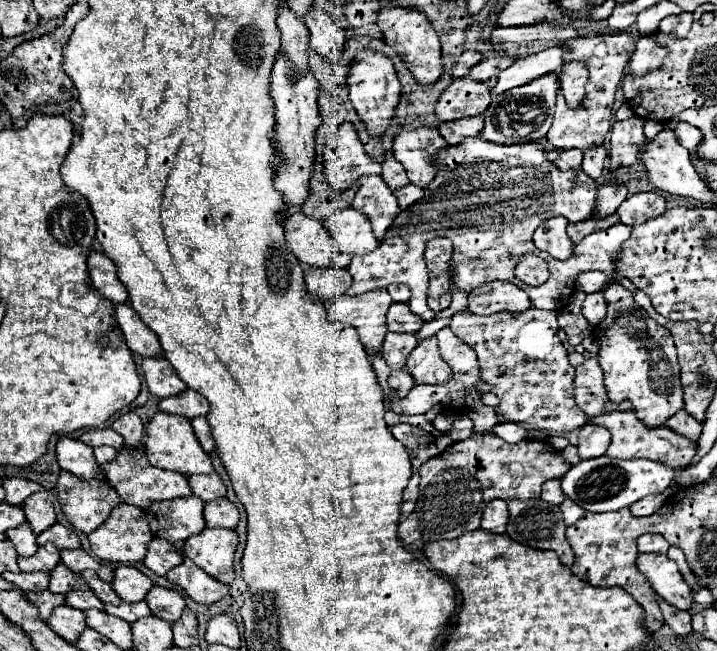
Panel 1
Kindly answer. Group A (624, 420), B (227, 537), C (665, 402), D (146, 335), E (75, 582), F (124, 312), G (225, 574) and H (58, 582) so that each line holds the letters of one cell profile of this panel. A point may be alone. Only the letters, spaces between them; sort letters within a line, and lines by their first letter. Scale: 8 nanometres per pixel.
A
B G
C
D F
E H

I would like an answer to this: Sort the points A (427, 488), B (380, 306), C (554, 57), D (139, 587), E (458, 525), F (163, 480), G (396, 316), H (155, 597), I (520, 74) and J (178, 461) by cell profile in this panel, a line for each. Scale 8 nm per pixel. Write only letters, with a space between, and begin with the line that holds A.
A E
B
C I
D
F
G
H
J

